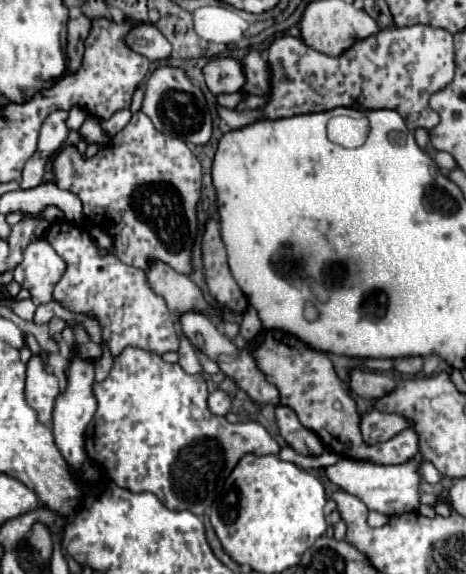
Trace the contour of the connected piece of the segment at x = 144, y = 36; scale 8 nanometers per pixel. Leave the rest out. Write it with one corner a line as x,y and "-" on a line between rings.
152,25
134,27
128,33
126,43
128,43
130,49
134,49
136,53
148,57
150,61
164,61
164,59
168,59
172,55
172,45

